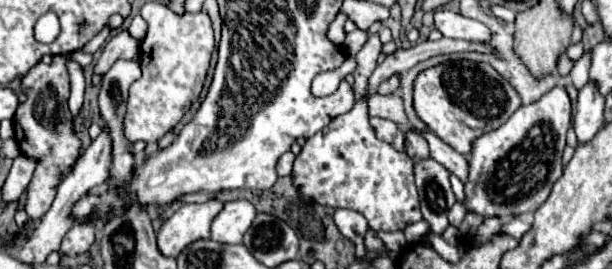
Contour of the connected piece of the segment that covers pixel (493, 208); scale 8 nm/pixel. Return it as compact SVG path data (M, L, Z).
M554 87L540 101L520 107L504 125L474 139L468 157L466 199L450 209L450 225L458 227L466 213L488 217L516 217L534 213L550 195L552 185L562 175L562 151L570 127L570 99L564 87Z

